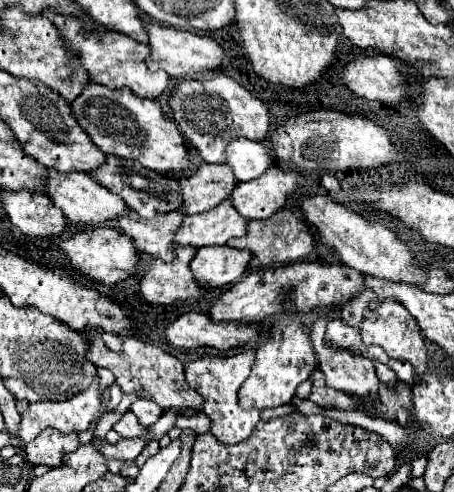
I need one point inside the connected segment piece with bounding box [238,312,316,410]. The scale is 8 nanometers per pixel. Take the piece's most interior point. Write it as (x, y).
(287, 358)

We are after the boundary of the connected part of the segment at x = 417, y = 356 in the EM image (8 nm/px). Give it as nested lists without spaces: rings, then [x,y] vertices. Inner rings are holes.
[[[366,290],[364,294],[360,294],[360,298],[342,306],[340,318],[344,320],[344,324],[360,328],[360,336],[366,346],[378,344],[386,350],[386,354],[390,358],[410,362],[414,366],[416,374],[424,374],[424,370],[426,370],[426,342],[424,342],[424,336],[420,334],[420,328],[416,326],[416,320],[398,302],[384,302],[384,304],[380,304],[380,308],[376,312],[370,312],[368,310],[370,294],[372,292]]]

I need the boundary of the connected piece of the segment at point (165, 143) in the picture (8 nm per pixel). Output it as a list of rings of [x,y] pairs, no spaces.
[[[90,82],[72,102],[72,112],[80,126],[90,134],[92,142],[108,156],[140,162],[144,168],[160,174],[186,174],[194,160],[186,140],[174,120],[164,116],[156,100],[138,98],[130,90],[110,90]]]

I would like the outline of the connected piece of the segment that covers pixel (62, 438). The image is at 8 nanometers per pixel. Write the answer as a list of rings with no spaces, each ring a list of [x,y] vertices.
[[[48,428],[42,434],[24,446],[26,460],[30,464],[44,464],[50,468],[62,466],[64,454],[70,454],[78,446],[76,434],[58,434],[56,430]]]

